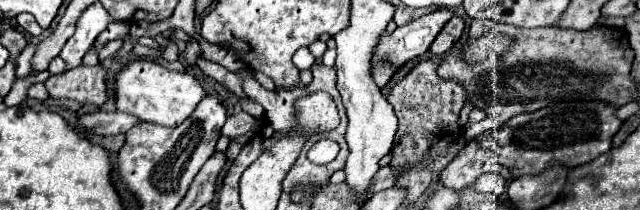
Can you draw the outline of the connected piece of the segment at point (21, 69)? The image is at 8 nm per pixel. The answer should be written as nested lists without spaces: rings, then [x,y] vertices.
[[[29,44],[17,58],[16,75],[18,78],[25,77],[32,71],[31,59],[36,51],[36,45]]]

